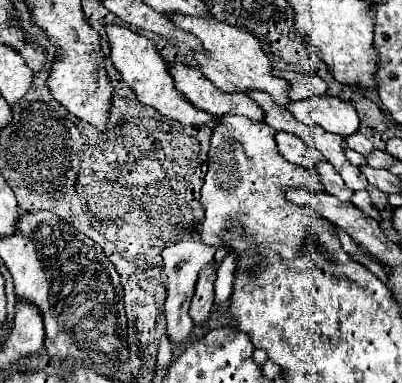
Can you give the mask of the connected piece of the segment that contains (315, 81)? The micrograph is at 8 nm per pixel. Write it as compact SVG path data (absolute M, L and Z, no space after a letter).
M276 71L276 75L290 81L292 101L294 99L308 99L308 97L314 97L314 95L324 95L328 91L326 81L318 75L310 77L310 75L302 75L302 73L282 73L282 71Z

